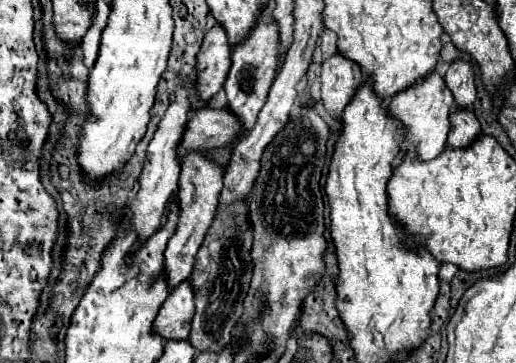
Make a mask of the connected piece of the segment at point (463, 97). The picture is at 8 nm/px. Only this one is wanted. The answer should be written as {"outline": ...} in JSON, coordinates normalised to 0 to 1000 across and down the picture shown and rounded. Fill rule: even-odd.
{"outline":[[[886,165],[870,176],[862,237],[874,248],[882,298],[909,298],[921,275],[921,187],[913,171]]]}

